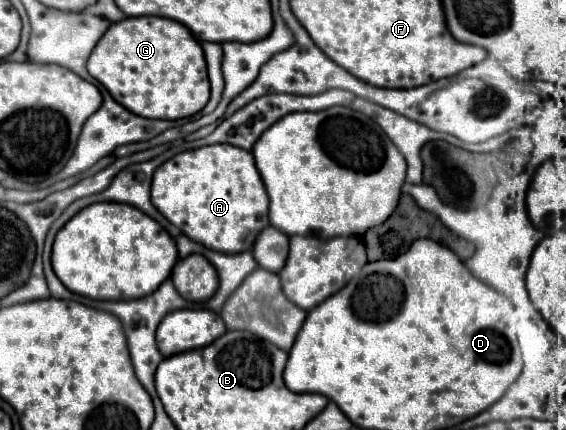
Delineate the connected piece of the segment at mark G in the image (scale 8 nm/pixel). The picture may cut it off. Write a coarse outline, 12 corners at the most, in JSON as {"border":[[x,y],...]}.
{"border":[[114,22],[88,72],[144,118],[200,112],[210,82],[184,24]]}

